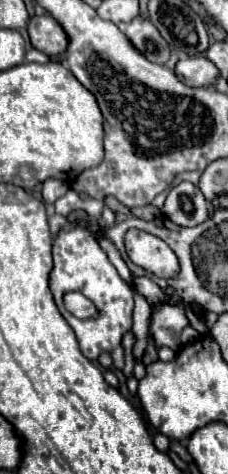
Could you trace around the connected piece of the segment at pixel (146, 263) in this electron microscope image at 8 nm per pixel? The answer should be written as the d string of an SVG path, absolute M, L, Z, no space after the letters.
M129 230L125 234L125 247L131 261L139 267L159 277L177 275L177 257L173 257L169 245L165 245L159 237L140 230Z

